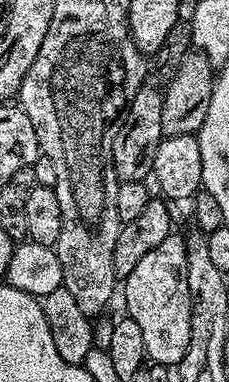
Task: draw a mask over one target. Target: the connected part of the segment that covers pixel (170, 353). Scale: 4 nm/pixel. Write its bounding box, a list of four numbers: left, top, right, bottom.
[123,234,191,366]

